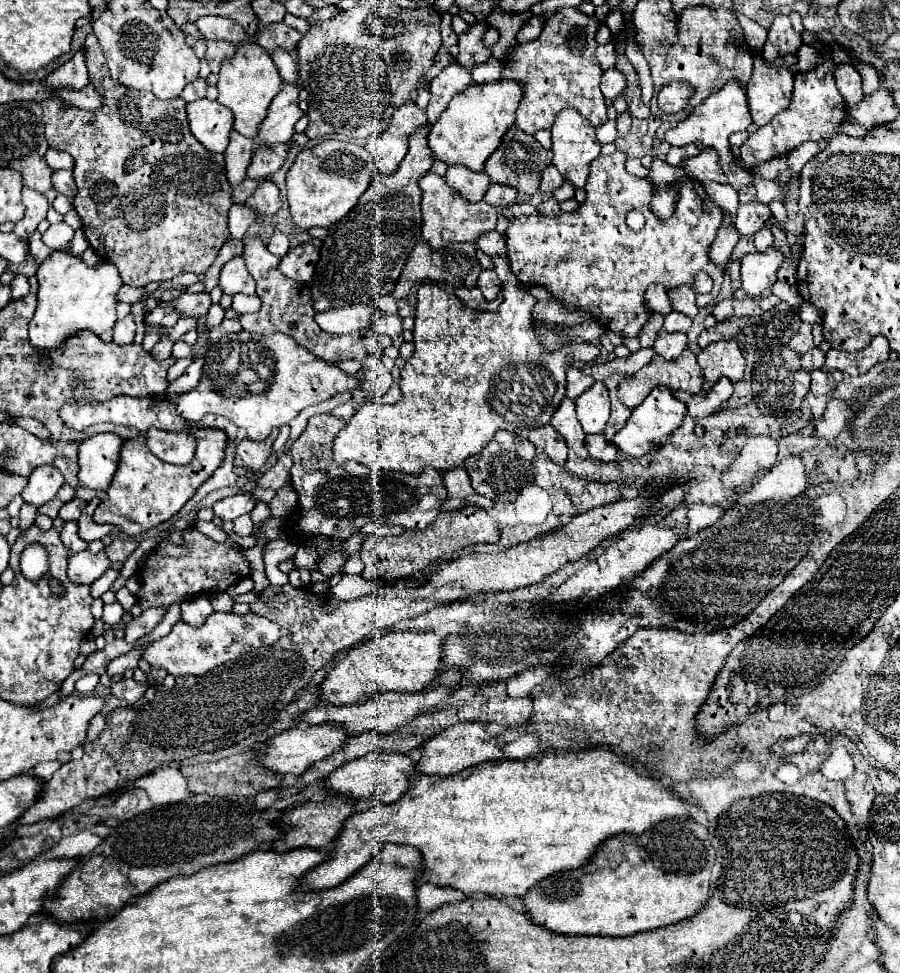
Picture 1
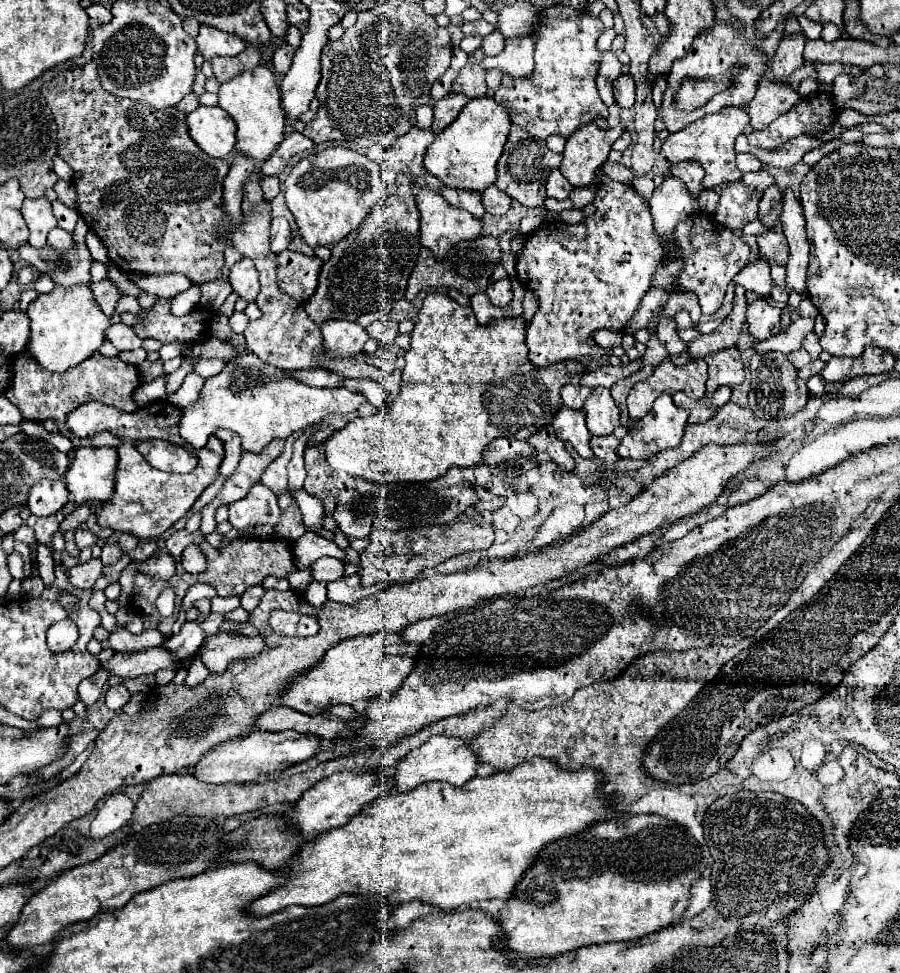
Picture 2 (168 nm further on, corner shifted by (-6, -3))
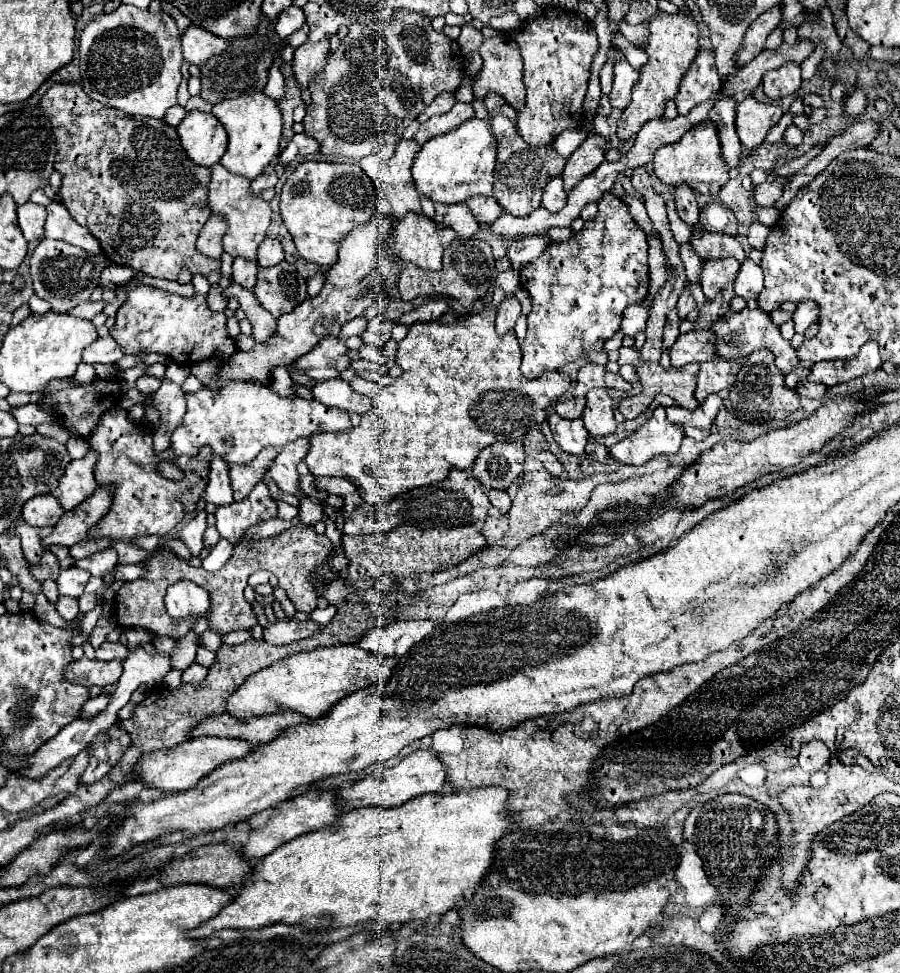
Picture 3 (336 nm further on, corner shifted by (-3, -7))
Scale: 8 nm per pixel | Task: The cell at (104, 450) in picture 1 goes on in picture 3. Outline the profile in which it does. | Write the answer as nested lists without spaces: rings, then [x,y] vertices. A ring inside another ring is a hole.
[[[89,449],[89,453],[83,459],[73,459],[73,463],[65,467],[65,475],[61,477],[61,483],[55,493],[65,511],[75,509],[95,493],[97,489],[97,481],[93,475],[95,463],[97,463],[97,451]]]

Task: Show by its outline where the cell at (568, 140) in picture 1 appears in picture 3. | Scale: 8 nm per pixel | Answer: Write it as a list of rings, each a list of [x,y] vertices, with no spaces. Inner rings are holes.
[[[593,133],[571,153],[571,157],[567,157],[567,165],[561,175],[567,191],[573,189],[583,177],[591,175],[603,163],[605,147],[607,139]]]

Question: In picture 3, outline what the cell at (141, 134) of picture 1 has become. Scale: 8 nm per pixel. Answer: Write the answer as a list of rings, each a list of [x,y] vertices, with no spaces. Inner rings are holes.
[[[55,83],[41,97],[41,109],[53,125],[57,141],[55,169],[63,175],[61,201],[71,217],[99,239],[103,255],[121,267],[163,279],[177,279],[187,269],[191,275],[219,271],[221,261],[203,255],[195,243],[203,223],[209,219],[209,167],[193,163],[179,143],[177,131],[165,119],[125,115],[89,99],[79,83]]]

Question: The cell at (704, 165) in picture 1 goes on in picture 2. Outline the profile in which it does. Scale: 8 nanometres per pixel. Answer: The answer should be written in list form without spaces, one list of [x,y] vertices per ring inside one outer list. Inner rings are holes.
[[[728,183],[720,195],[714,217],[720,225],[726,225],[732,231],[740,231],[744,223],[758,217],[758,203],[762,191],[742,189],[742,183]]]

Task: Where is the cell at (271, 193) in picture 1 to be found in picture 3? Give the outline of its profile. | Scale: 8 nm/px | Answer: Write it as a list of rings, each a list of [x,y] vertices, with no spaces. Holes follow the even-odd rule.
[[[267,237],[261,245],[259,245],[259,255],[257,261],[261,267],[271,267],[283,261],[283,247],[279,243],[277,237]]]

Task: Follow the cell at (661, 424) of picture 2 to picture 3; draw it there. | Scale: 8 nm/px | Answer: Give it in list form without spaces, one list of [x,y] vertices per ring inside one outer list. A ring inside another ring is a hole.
[[[657,407],[649,421],[641,425],[633,435],[613,445],[609,455],[625,465],[643,465],[655,455],[677,453],[684,437],[681,425],[667,419],[665,407]]]

